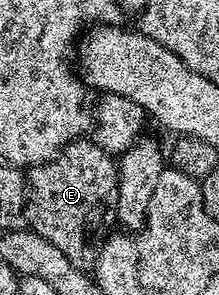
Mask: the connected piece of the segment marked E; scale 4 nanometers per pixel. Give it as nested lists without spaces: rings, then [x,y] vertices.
[[[62,150],[49,161],[48,164],[33,166],[27,172],[27,187],[25,189],[25,211],[24,219],[32,231],[37,232],[51,246],[55,246],[62,254],[67,254],[67,258],[82,270],[89,270],[97,263],[98,249],[92,248],[88,244],[89,232],[97,228],[97,223],[101,220],[101,215],[105,212],[105,207],[114,203],[117,195],[117,160],[109,158],[105,164],[105,176],[97,173],[97,168],[89,160],[69,160],[70,153]]]

